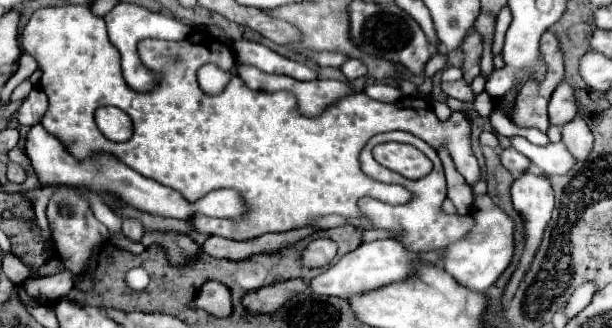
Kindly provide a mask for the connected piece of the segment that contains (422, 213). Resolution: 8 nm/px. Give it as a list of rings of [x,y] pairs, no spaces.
[[[390,131],[390,133],[380,133],[380,135],[374,135],[366,147],[362,149],[362,153],[372,153],[372,147],[378,145],[378,143],[384,143],[384,141],[400,141],[400,143],[410,143],[414,145],[416,149],[420,149],[432,163],[432,171],[422,177],[422,179],[416,179],[416,181],[410,181],[410,179],[404,179],[400,175],[390,175],[394,179],[394,183],[398,185],[404,185],[410,193],[412,193],[412,199],[404,205],[390,205],[390,203],[382,203],[378,199],[370,199],[370,197],[362,197],[358,201],[358,209],[362,213],[364,219],[368,219],[372,223],[374,229],[384,229],[384,231],[392,231],[396,235],[396,241],[400,241],[408,251],[414,251],[414,253],[428,253],[428,251],[436,251],[440,247],[446,247],[450,245],[452,241],[460,239],[470,227],[472,227],[472,217],[466,215],[466,217],[458,217],[458,215],[446,215],[440,211],[440,205],[442,201],[447,197],[447,184],[444,173],[444,167],[436,155],[434,149],[430,149],[430,145],[426,145],[422,139],[418,139],[416,135],[410,135],[406,131]]]

